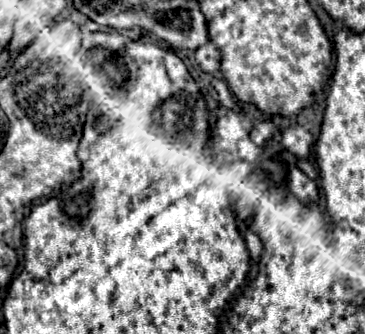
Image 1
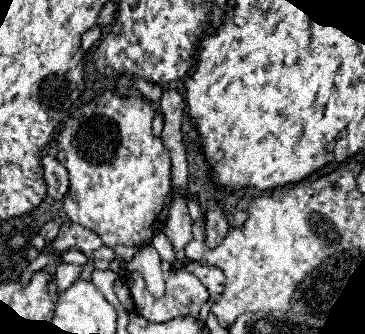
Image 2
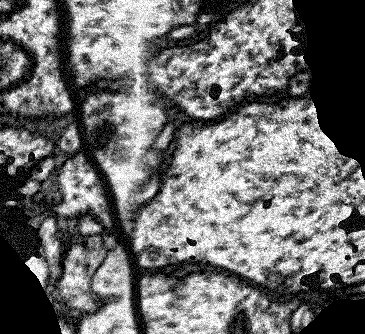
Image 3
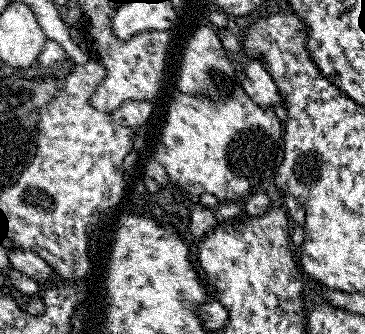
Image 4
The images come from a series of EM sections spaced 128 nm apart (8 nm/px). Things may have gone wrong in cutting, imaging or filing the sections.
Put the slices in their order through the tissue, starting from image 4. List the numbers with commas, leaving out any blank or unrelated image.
4, 2, 3, 1

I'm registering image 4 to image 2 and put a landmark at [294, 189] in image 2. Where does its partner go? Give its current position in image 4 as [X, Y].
[84, 225]

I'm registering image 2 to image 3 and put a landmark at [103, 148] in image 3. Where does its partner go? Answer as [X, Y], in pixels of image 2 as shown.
[106, 151]

